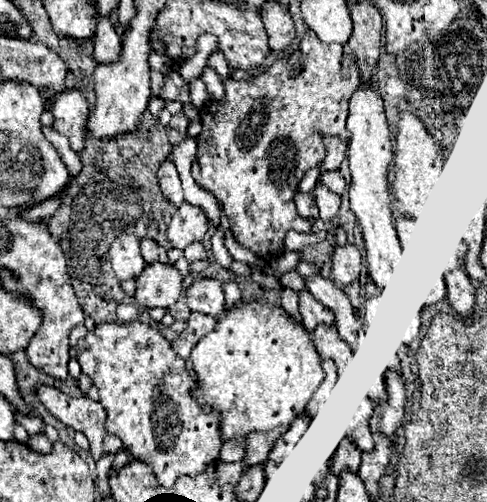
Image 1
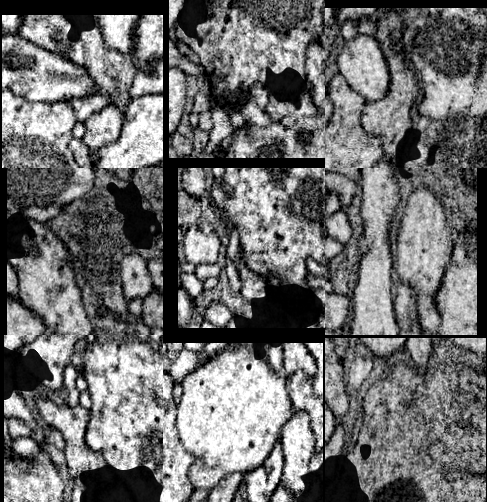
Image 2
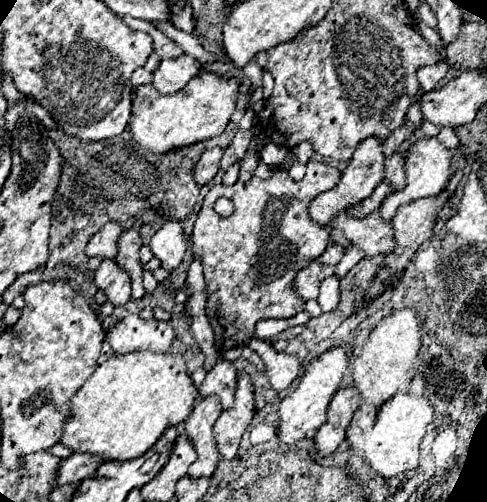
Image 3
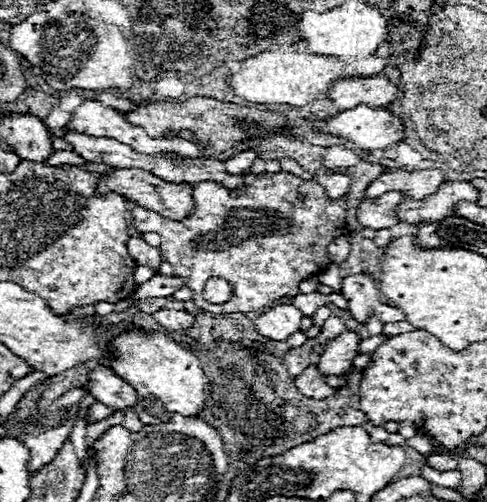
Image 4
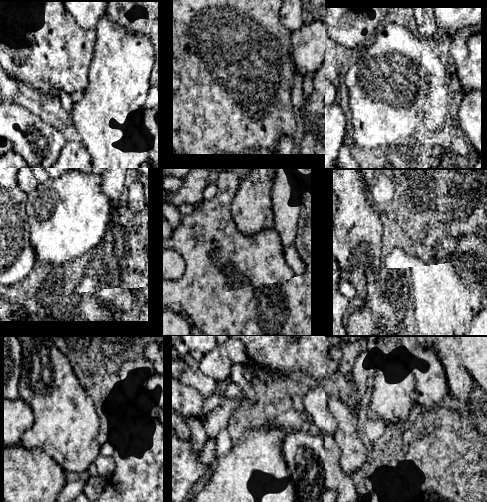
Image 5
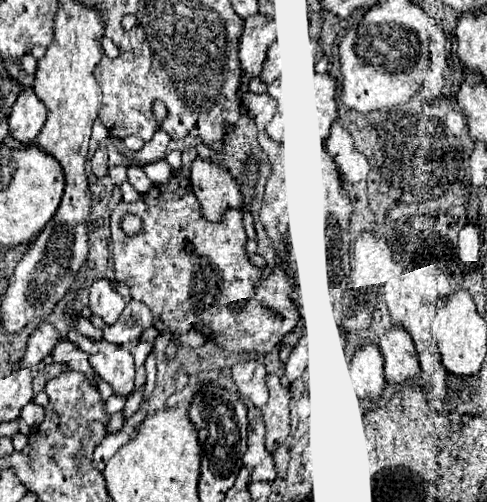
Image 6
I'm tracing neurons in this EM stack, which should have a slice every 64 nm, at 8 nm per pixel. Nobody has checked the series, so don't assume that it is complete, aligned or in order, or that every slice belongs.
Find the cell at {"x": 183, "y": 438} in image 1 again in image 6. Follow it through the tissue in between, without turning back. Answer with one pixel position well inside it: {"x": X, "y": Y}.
{"x": 57, "y": 466}

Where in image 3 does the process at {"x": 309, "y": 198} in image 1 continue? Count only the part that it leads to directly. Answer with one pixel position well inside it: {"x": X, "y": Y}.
{"x": 308, "y": 280}

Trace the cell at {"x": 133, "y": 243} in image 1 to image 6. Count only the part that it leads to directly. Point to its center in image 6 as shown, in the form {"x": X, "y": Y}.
{"x": 42, "y": 343}

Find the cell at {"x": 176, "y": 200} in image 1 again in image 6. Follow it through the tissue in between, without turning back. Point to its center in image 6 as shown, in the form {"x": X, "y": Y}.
{"x": 100, "y": 165}

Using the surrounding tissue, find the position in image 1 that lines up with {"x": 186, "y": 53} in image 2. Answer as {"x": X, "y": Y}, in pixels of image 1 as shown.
{"x": 133, "y": 42}

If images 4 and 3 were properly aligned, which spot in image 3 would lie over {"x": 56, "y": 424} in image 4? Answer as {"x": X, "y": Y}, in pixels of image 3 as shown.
{"x": 174, "y": 5}

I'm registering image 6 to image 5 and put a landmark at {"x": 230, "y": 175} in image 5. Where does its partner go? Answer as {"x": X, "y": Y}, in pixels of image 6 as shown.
{"x": 193, "y": 140}

